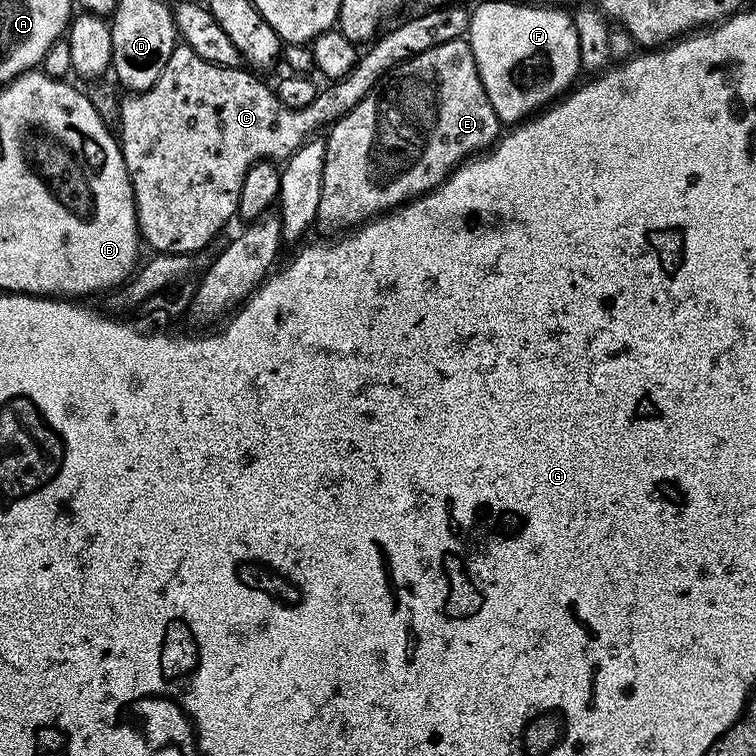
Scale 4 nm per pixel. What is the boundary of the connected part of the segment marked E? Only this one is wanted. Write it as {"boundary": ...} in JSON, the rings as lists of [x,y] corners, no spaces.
{"boundary":[[[462,39],[454,42],[442,42],[442,46],[434,46],[392,69],[387,77],[372,89],[369,96],[362,98],[362,102],[358,102],[358,106],[354,106],[354,110],[350,110],[350,114],[346,114],[342,119],[331,125],[328,134],[324,146],[326,162],[322,170],[322,198],[318,202],[318,220],[321,225],[324,223],[328,228],[352,230],[357,226],[367,224],[369,220],[377,216],[382,216],[386,212],[407,204],[409,200],[414,200],[417,196],[424,196],[427,192],[433,192],[465,160],[491,148],[502,135],[502,125],[498,114],[494,114],[494,106],[490,106],[486,86],[482,86],[482,78],[478,74],[478,62],[474,62],[472,47],[468,45],[467,39]]]}

